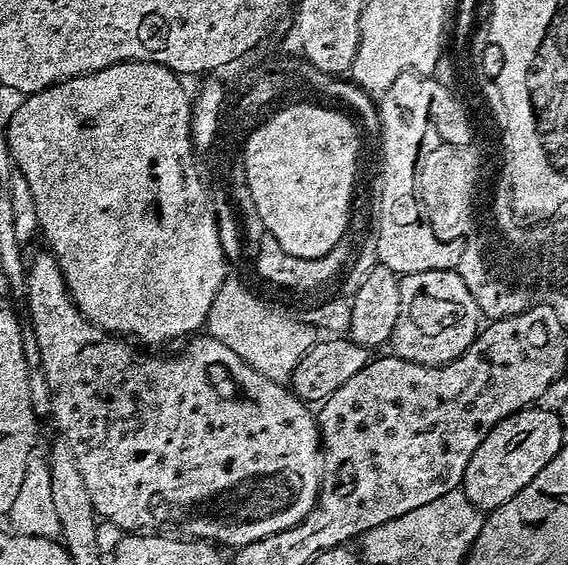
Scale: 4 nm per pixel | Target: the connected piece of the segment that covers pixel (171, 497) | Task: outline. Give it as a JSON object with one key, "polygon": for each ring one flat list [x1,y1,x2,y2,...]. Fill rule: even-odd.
{"polygon":[[43,251,30,260,26,268,26,303,28,302,28,316,32,319,30,327,37,335,46,379,52,391,51,419,56,419,56,424,60,427,59,435,68,443,70,450,74,450,74,462,78,462,78,471,86,482,86,491,90,494,90,502,94,502,97,517,104,519,105,516,114,527,125,528,123,531,128,534,175,534,180,538,215,542,220,546,249,544,302,522,302,518,306,518,306,514,310,514,316,505,316,495,320,492,322,445,313,409,311,412,308,409,311,407,283,383,258,374,258,370,238,358,230,346,222,346,222,342,207,334,193,335,177,356,151,356,148,353,151,351,141,350,127,339,102,331,97,324,91,324,80,313,64,284,64,275,55,256,51,251]]}

